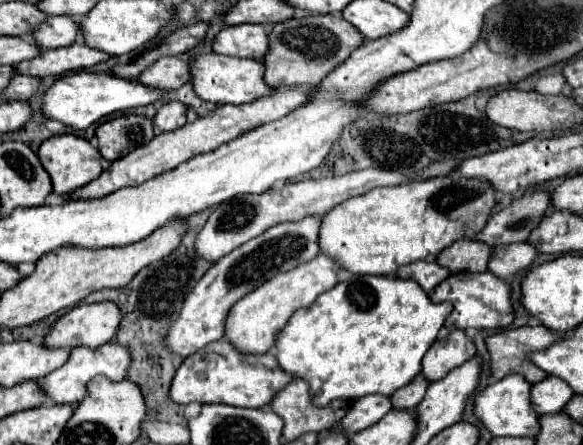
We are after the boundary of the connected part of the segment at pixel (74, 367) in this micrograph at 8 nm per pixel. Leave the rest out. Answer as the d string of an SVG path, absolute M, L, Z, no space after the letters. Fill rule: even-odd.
M108 342L100 348L86 348L78 346L72 350L70 360L60 366L58 370L50 372L46 378L40 380L42 390L48 396L48 402L54 404L64 404L64 402L80 402L88 394L88 382L94 380L96 376L108 376L110 380L124 380L130 368L130 348L118 344L118 342Z

